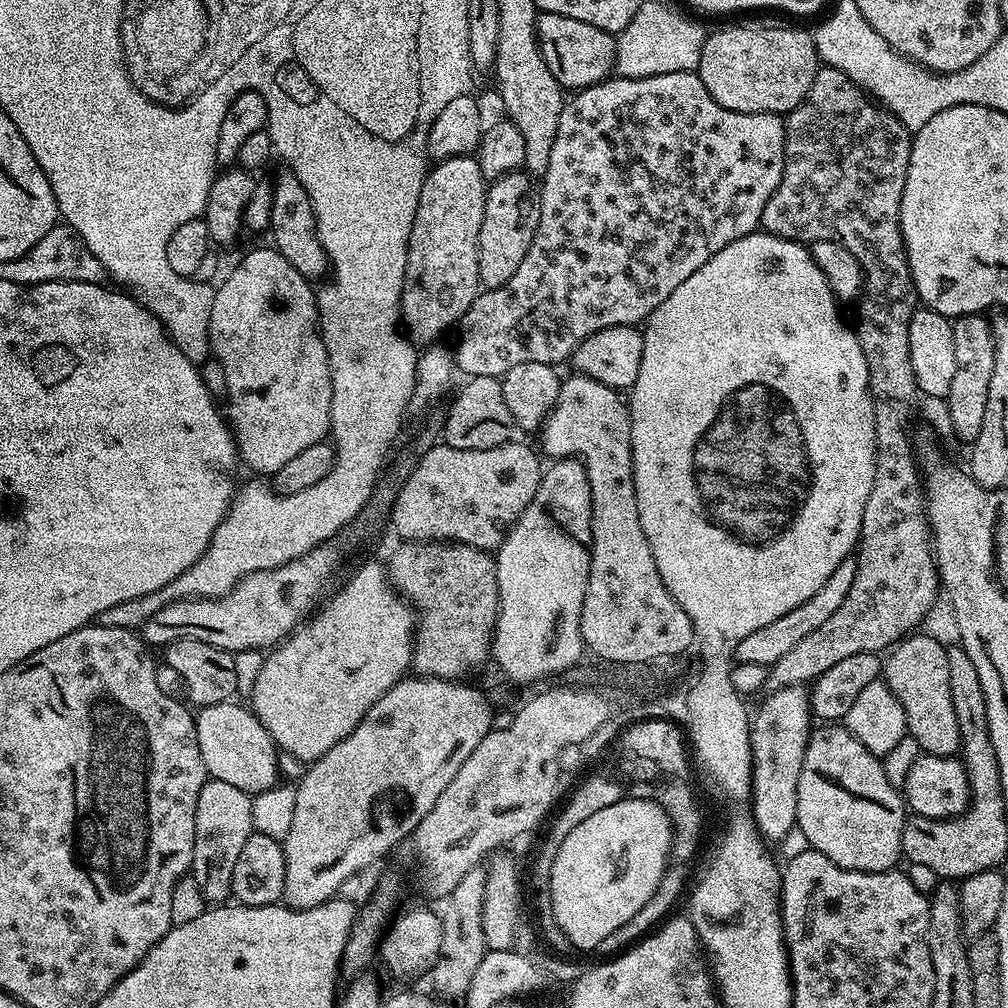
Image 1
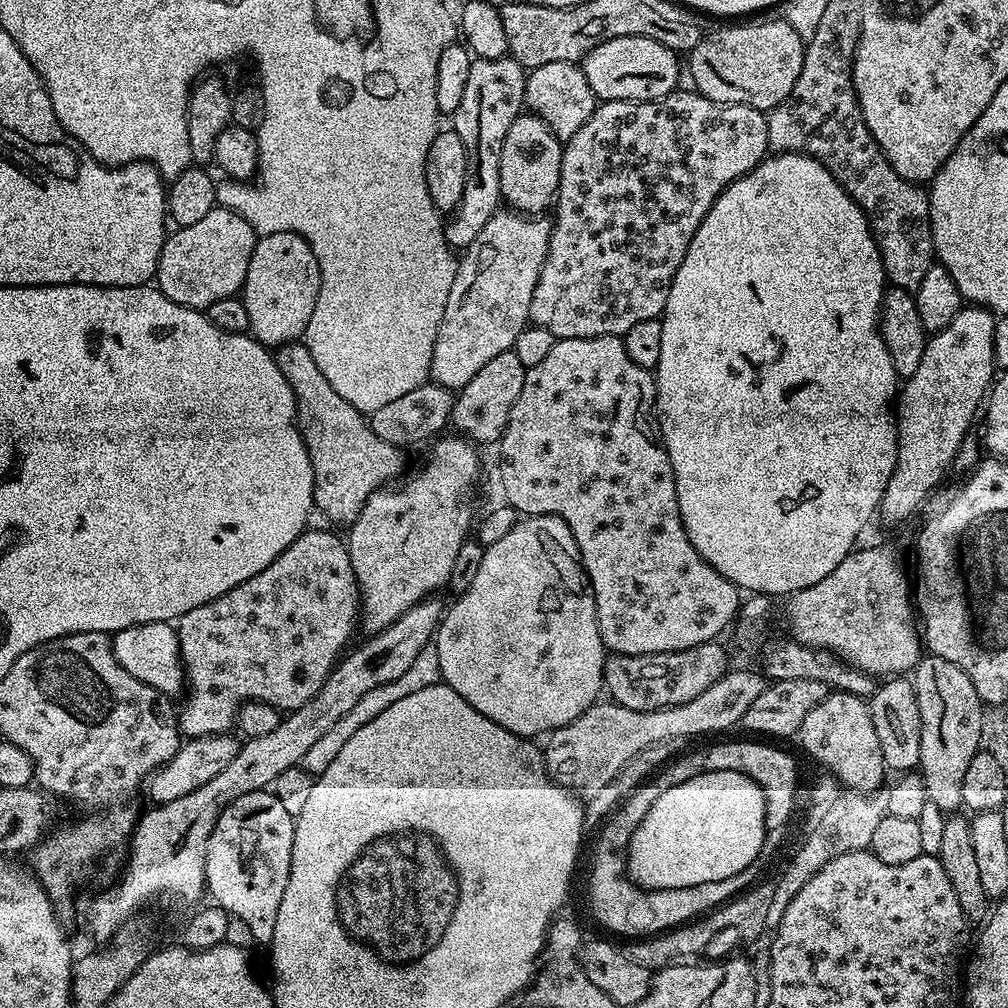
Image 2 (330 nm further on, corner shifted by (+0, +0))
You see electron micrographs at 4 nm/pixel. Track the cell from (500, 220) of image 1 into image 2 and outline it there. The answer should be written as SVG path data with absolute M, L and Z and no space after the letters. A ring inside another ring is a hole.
M531 114L514 118L510 130L506 130L500 155L500 194L503 203L511 211L521 214L547 213L553 207L560 185L563 153L561 141L557 140L550 126L542 122L542 118Z

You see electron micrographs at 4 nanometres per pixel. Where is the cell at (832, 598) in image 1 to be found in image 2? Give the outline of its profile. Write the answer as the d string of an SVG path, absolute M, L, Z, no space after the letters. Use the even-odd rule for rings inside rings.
M961 307L960 312L954 314L950 326L929 335L928 345L922 354L922 362L918 362L918 370L914 370L914 374L903 381L898 392L898 407L894 412L896 465L894 474L890 474L890 482L882 494L878 509L879 519L884 519L886 523L900 524L907 516L912 515L920 503L943 482L948 467L951 469L955 465L956 454L969 435L968 427L971 426L975 416L977 419L978 409L985 403L994 383L997 366L992 343L996 322L997 317L986 308Z

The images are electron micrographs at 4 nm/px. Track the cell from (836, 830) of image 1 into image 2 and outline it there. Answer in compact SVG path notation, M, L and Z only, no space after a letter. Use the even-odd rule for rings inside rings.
M829 691L802 718L798 741L821 764L821 769L833 774L848 790L873 793L881 787L886 773L882 746L878 746L878 733L874 730L868 704L849 692Z

